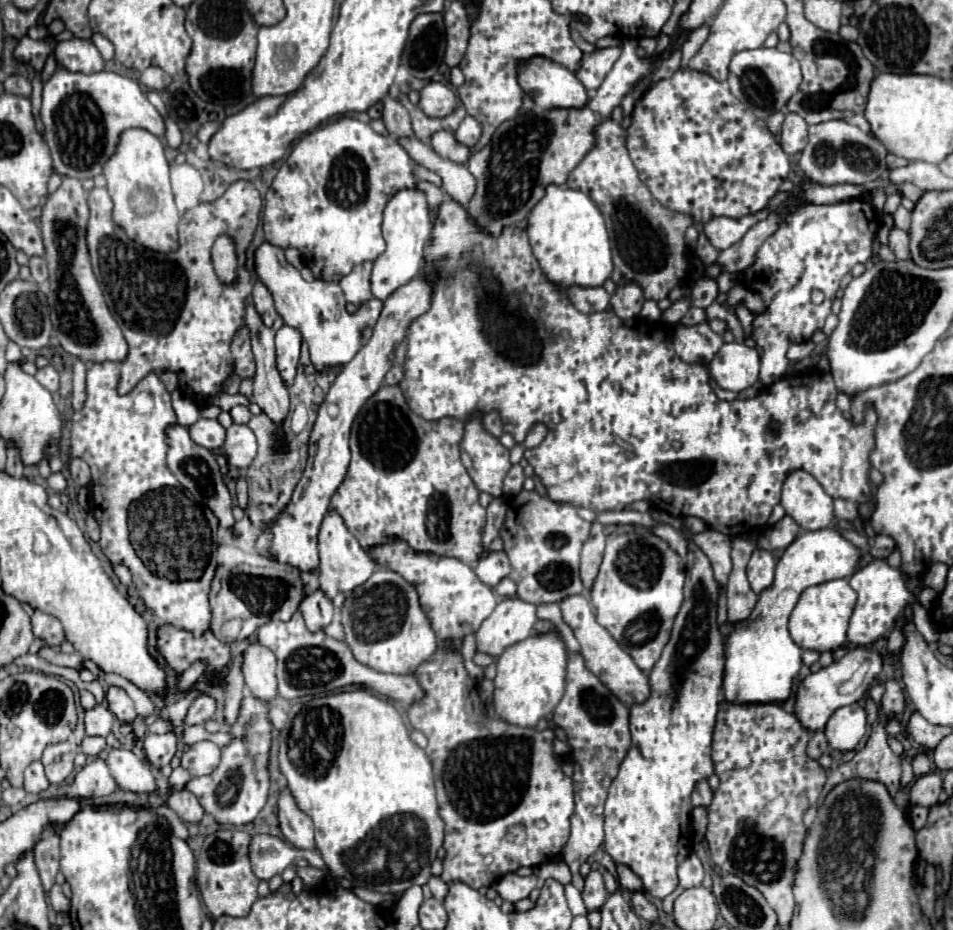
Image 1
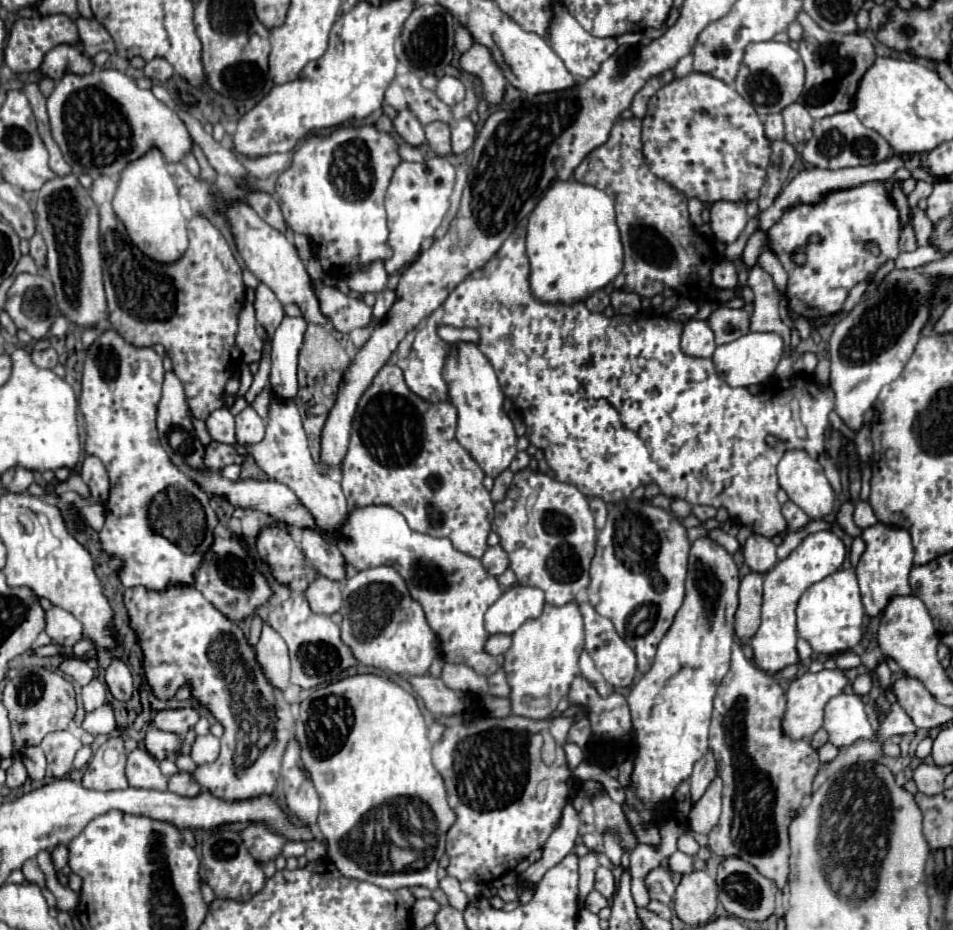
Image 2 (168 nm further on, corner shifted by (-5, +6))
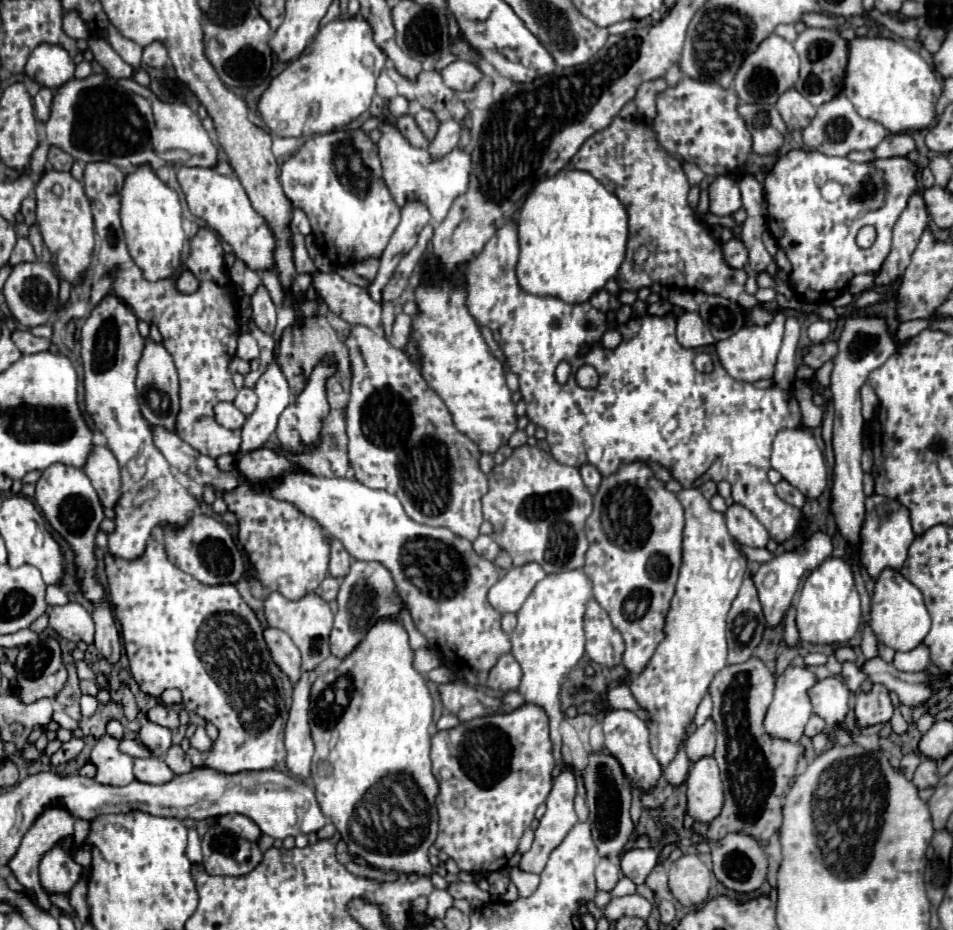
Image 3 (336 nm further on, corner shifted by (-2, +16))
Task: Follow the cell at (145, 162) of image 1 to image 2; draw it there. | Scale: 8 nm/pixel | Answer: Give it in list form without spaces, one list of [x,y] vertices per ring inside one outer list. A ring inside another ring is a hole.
[[[153,146],[147,154],[123,168],[113,198],[113,210],[125,224],[133,244],[149,258],[157,262],[175,262],[187,250],[187,220],[181,214],[179,192],[159,148]]]

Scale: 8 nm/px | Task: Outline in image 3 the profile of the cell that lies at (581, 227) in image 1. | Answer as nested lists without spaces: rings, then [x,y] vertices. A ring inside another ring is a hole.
[[[560,170],[556,176],[542,180],[528,196],[520,210],[518,244],[520,258],[516,266],[518,284],[528,294],[556,296],[568,304],[588,302],[592,292],[600,292],[616,276],[628,240],[628,212],[624,204],[608,192],[594,176],[580,170]]]

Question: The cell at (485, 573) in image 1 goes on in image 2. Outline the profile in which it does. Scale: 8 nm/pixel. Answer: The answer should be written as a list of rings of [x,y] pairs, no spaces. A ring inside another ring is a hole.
[[[493,546],[489,548],[483,558],[481,558],[481,564],[485,566],[485,570],[493,576],[499,576],[503,574],[507,568],[509,568],[509,558],[505,554],[505,550],[501,546]]]

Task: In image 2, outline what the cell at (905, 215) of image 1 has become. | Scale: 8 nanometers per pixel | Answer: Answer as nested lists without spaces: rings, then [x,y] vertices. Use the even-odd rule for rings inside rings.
[[[921,208],[909,210],[909,220],[911,220],[911,226],[913,226],[913,230],[915,230],[915,236],[917,236],[919,246],[927,246],[927,244],[929,244],[931,230],[933,230],[933,224],[931,224],[929,218],[925,216],[925,212],[923,212]]]

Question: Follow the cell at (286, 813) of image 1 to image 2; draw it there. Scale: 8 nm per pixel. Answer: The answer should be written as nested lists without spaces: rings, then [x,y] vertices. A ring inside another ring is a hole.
[[[293,738],[283,756],[283,792],[289,812],[305,826],[313,826],[319,814],[319,796],[299,758],[299,742]]]

